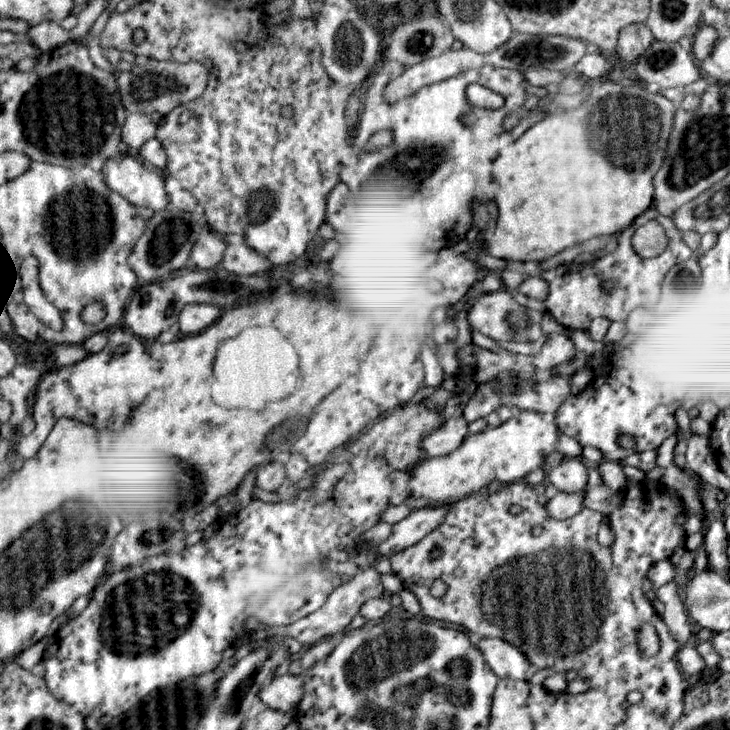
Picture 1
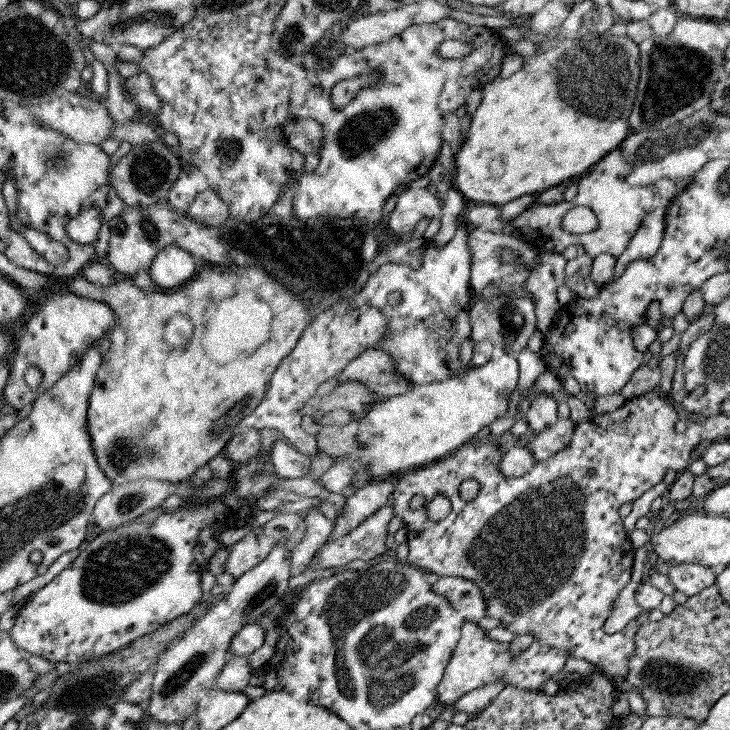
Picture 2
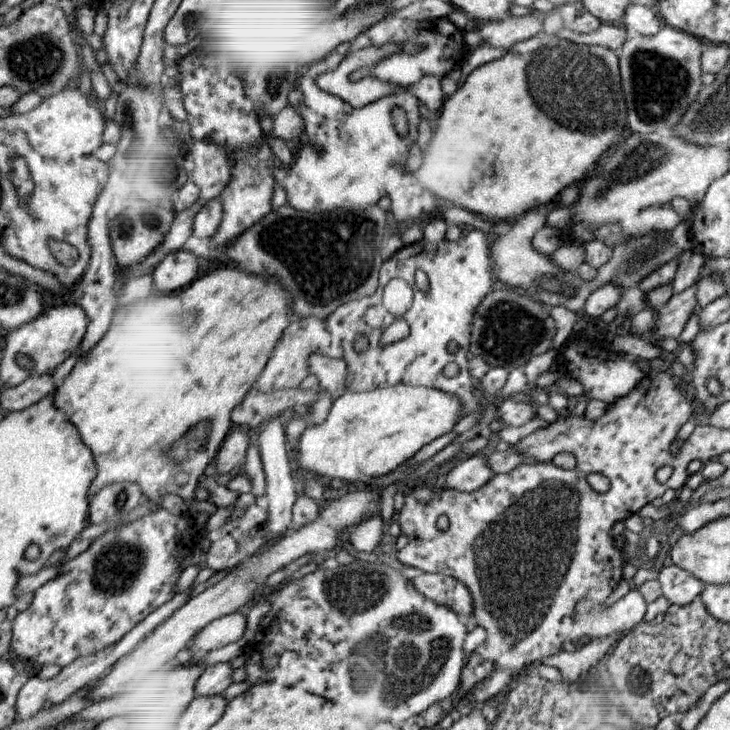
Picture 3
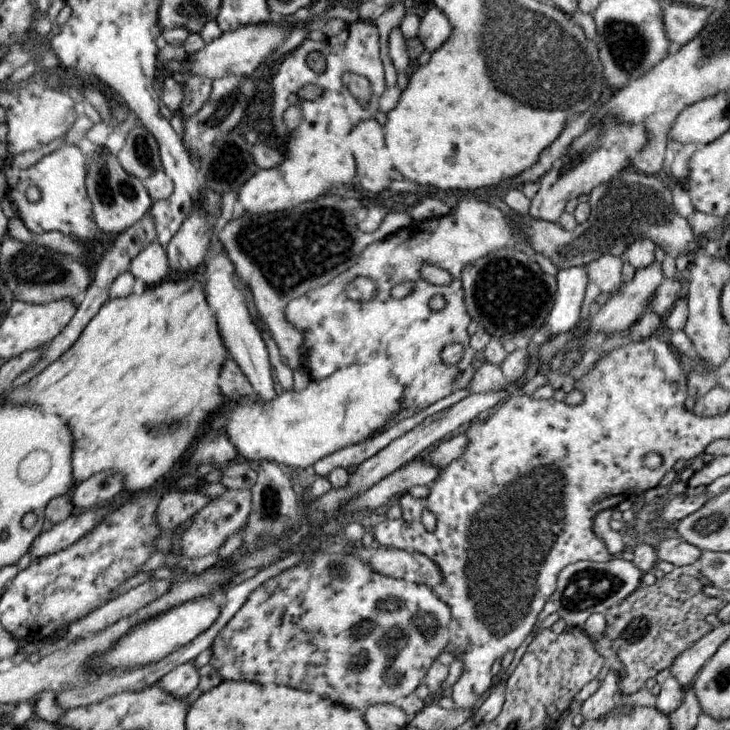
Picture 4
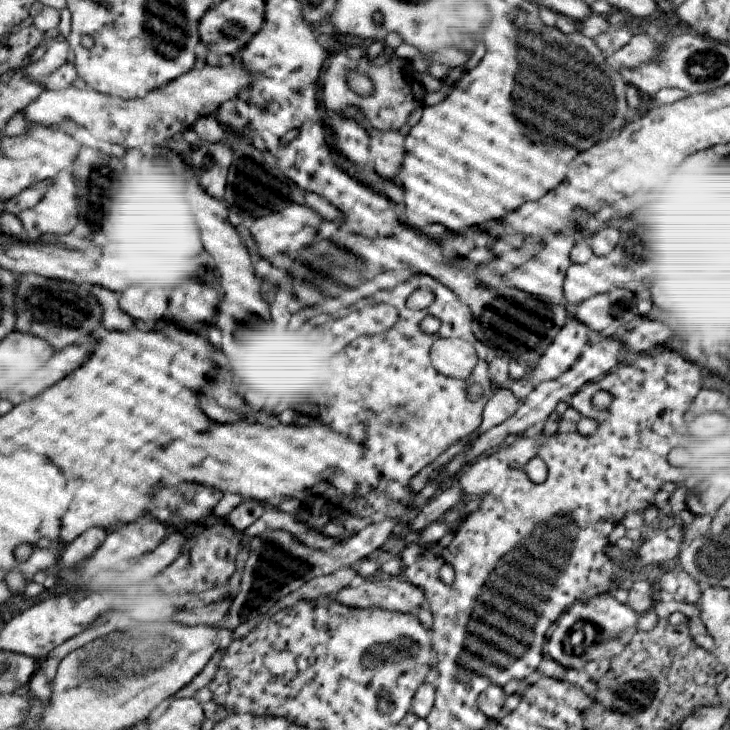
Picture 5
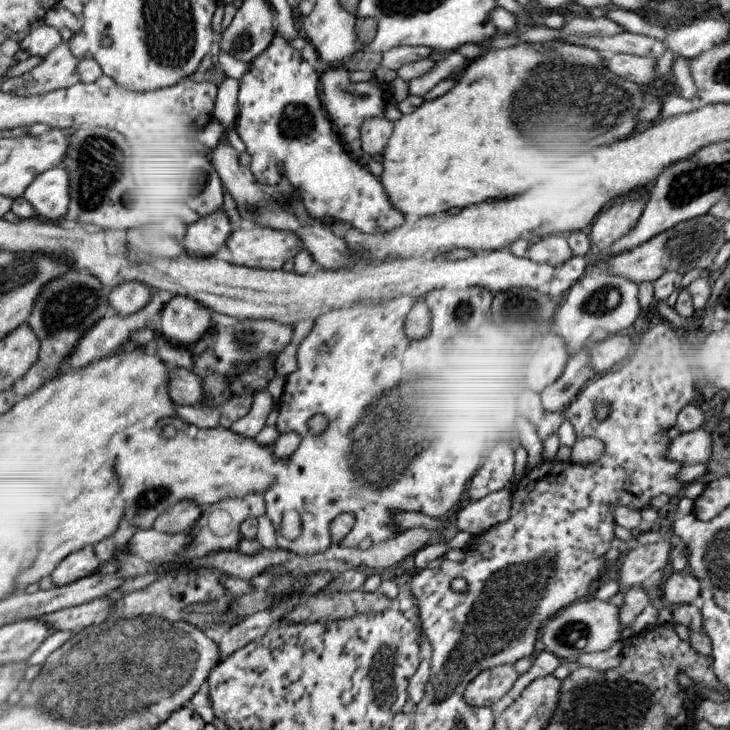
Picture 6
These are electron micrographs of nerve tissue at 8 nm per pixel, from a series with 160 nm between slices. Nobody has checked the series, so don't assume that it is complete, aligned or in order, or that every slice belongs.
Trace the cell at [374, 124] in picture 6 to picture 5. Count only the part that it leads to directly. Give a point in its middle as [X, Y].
[388, 147]

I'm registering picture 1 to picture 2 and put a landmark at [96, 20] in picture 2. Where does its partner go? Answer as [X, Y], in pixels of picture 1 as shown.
[128, 86]

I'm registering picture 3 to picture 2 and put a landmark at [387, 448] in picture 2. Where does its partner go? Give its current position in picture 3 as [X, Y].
[369, 438]

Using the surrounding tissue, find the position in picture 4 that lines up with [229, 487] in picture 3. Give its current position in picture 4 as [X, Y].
[232, 459]

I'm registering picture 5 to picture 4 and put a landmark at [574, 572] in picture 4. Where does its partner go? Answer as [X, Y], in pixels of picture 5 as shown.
[582, 609]

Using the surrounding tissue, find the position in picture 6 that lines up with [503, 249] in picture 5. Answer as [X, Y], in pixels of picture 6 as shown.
[511, 230]

